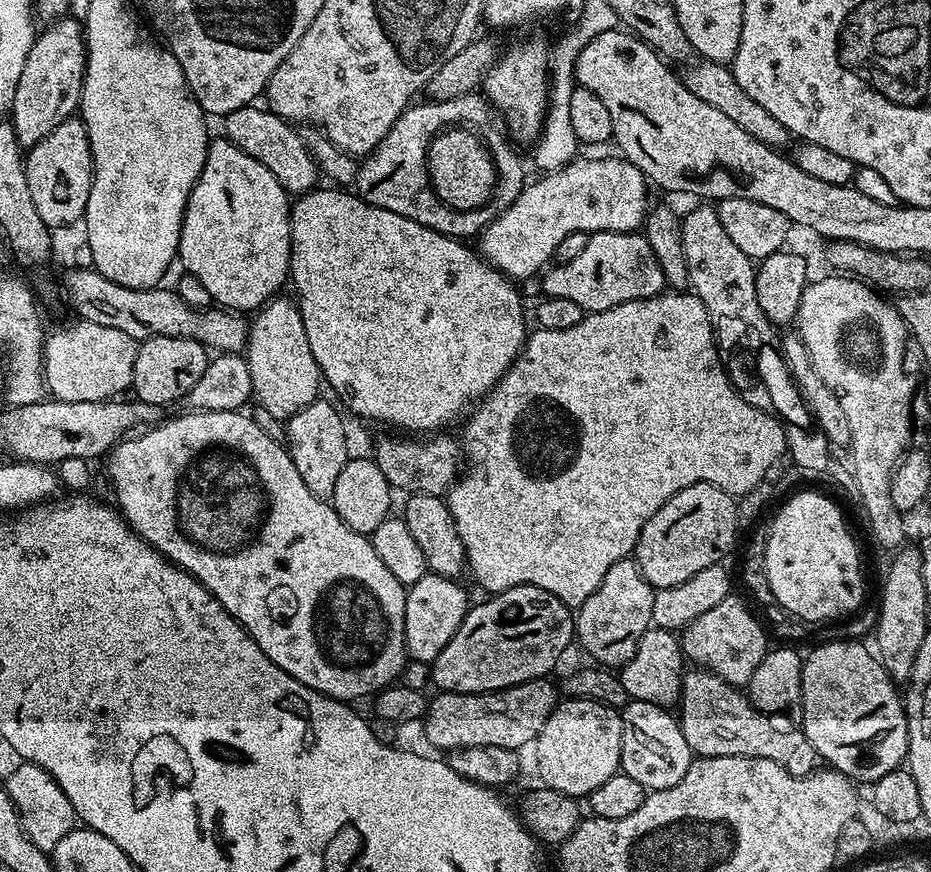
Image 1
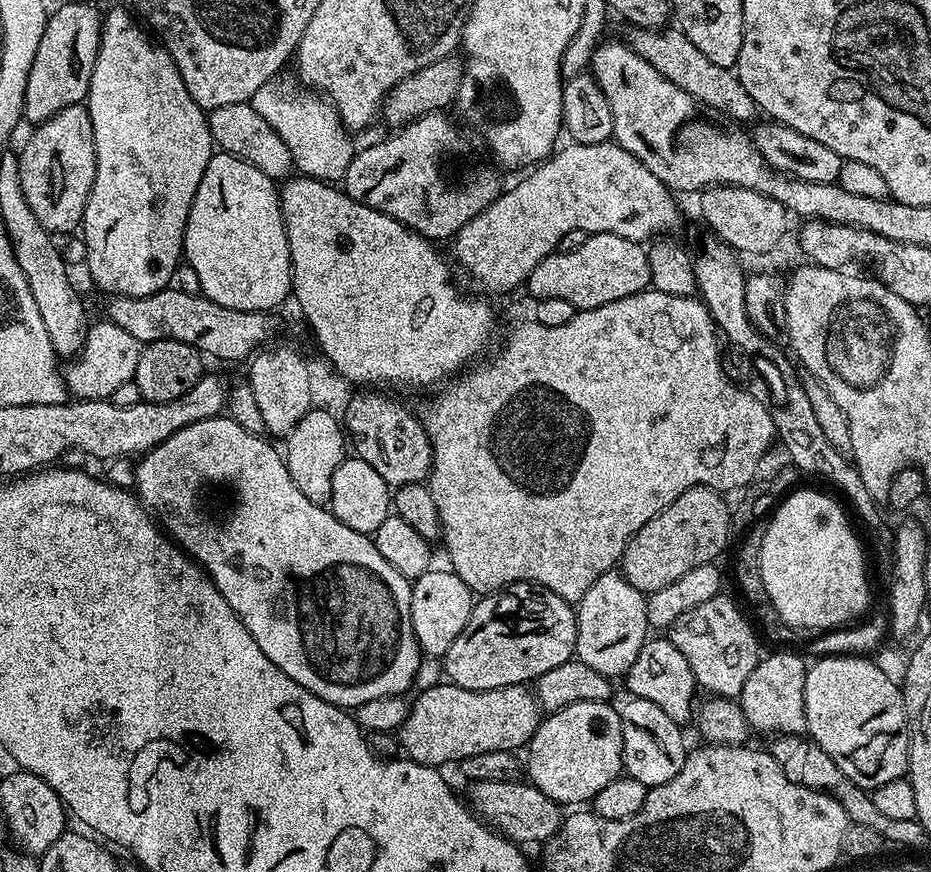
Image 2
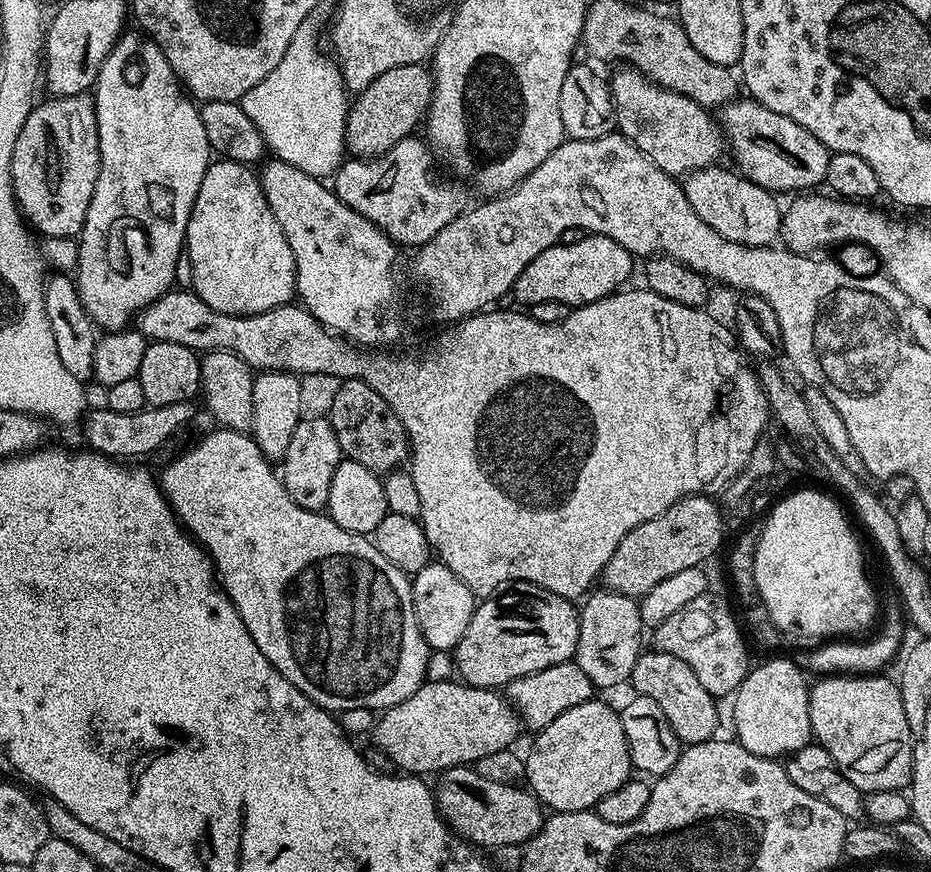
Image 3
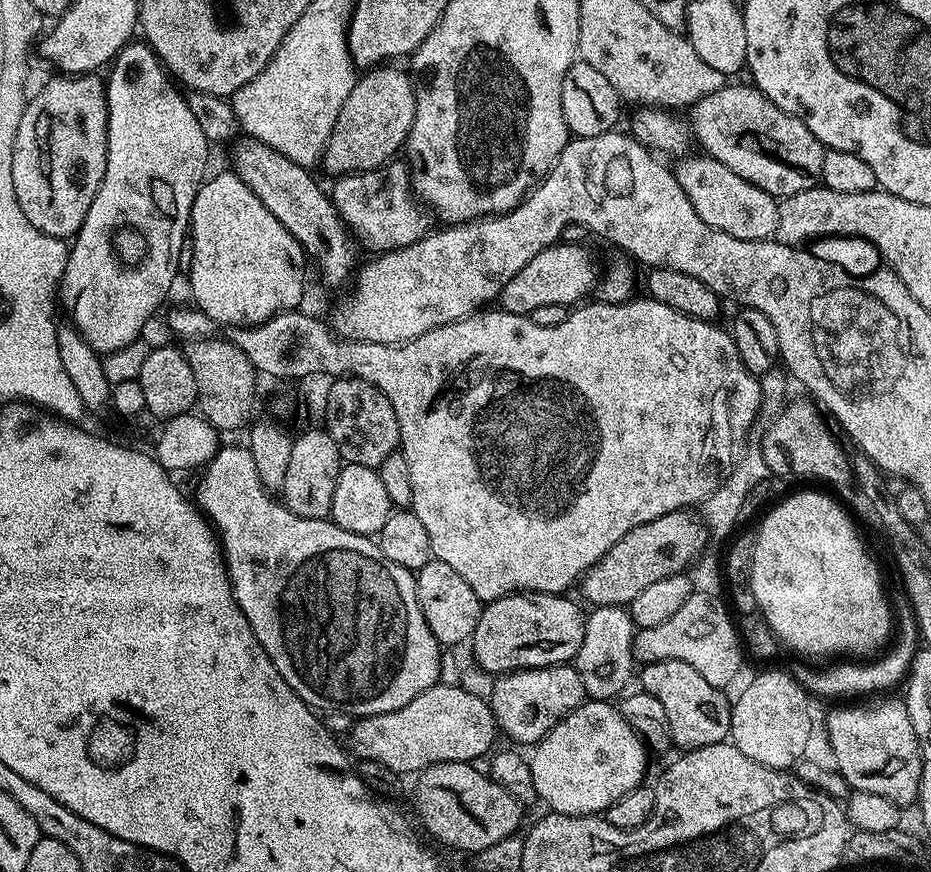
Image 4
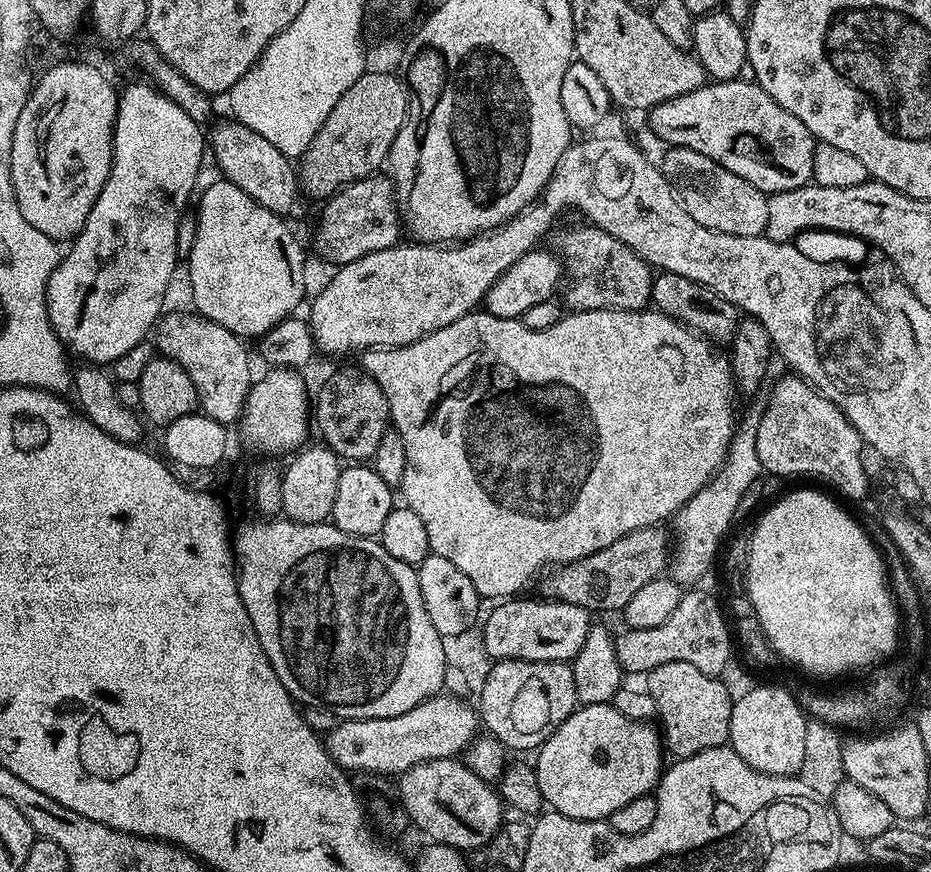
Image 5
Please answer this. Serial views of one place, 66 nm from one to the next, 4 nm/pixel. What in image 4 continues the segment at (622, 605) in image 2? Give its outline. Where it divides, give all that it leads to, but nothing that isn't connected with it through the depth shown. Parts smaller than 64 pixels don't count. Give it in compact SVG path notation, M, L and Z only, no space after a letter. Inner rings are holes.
M618 604L596 606L591 611L592 613L590 611L587 613L584 622L582 646L574 657L574 667L582 678L585 697L593 700L611 701L613 698L619 697L629 687L627 684L631 680L633 683L632 640L638 629L632 623L632 615L628 613L627 607Z

